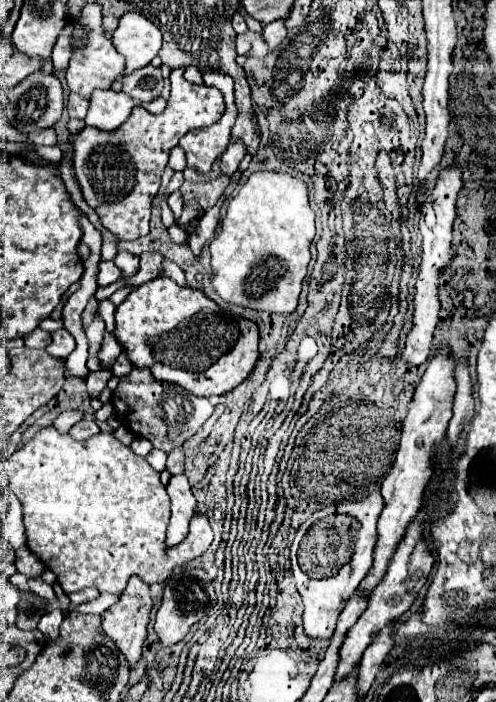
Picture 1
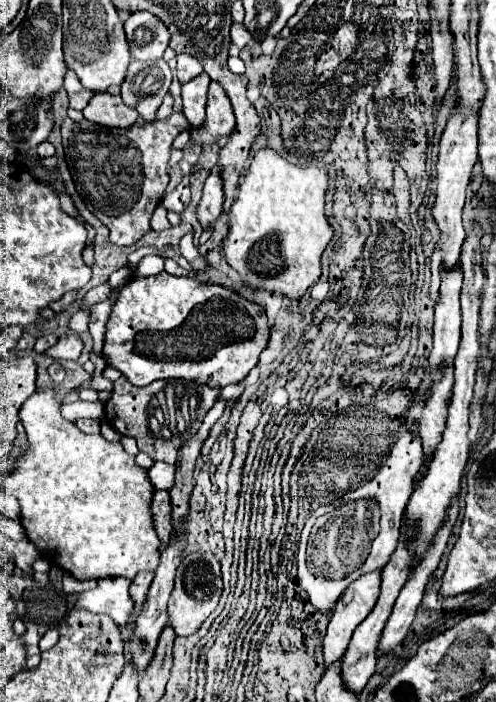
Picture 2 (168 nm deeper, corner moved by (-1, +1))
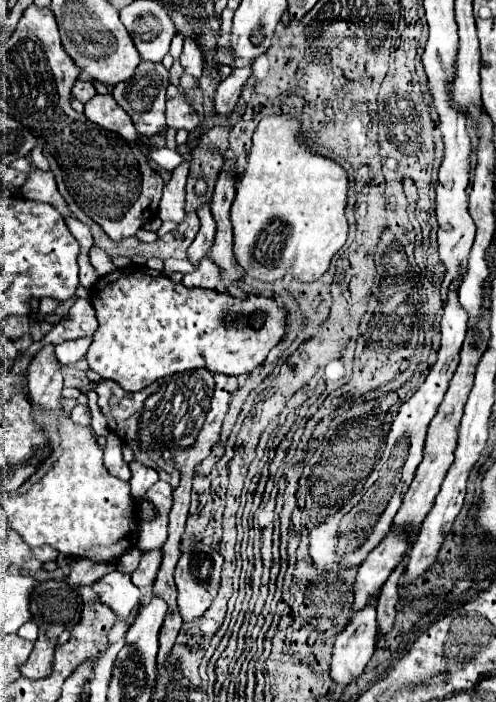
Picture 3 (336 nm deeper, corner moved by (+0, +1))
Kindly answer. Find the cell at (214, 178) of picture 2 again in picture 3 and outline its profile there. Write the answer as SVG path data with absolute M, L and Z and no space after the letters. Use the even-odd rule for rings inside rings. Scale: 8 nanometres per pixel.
M204 204L204 206L198 210L198 218L200 218L200 222L202 222L202 226L200 226L200 230L198 230L194 242L192 242L190 248L188 248L188 260L190 260L194 266L208 254L210 244L212 244L212 240L214 240L214 228L216 228L214 218L210 216L208 204Z

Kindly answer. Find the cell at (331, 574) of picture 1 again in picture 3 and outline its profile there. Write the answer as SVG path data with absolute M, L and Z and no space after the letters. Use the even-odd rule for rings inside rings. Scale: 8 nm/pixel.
M456 276L448 286L448 298L446 298L444 316L442 316L442 346L438 350L438 360L434 368L430 370L426 382L418 388L418 392L400 406L390 426L390 432L386 436L386 448L382 452L378 466L374 468L374 472L370 472L362 492L358 492L348 502L344 502L344 506L332 516L328 516L326 522L310 530L310 556L318 572L330 572L330 570L342 572L342 570L348 570L350 566L360 566L364 556L374 546L380 544L382 536L386 536L396 512L400 510L402 498L406 490L410 488L410 482L414 478L418 464L422 462L422 450L424 450L428 424L438 412L438 406L448 390L448 382L460 360L460 348L466 334L466 324L468 324L468 314L458 302L460 282L462 282L460 276Z

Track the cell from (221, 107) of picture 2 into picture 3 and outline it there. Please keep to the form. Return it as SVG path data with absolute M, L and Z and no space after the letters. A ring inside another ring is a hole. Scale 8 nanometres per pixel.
M246 64L242 68L234 68L228 78L224 78L216 90L214 106L220 114L230 114L236 108L236 102L240 100L240 94L246 86L246 80L252 74L252 64Z

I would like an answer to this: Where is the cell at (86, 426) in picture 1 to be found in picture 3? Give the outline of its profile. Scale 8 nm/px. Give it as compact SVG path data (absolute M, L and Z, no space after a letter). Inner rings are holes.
M76 404L70 412L70 418L76 422L76 424L82 424L82 426L90 426L90 410L88 406L82 406L82 404Z

